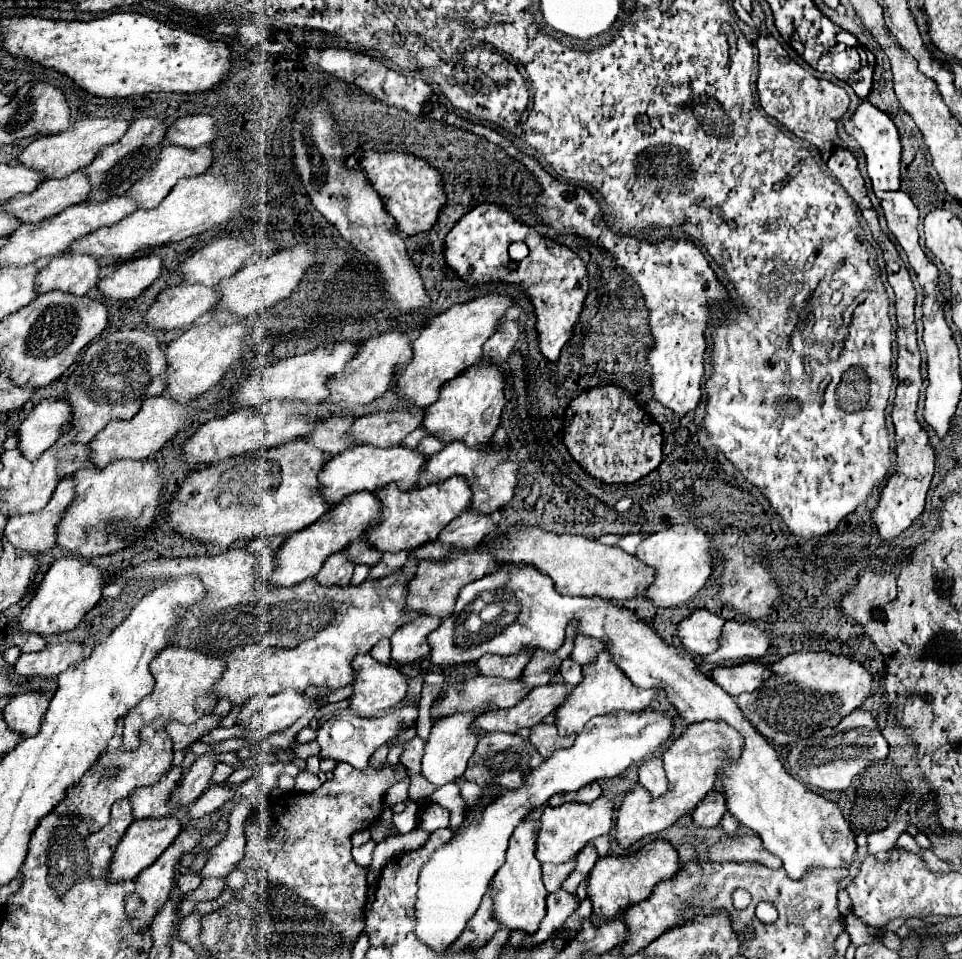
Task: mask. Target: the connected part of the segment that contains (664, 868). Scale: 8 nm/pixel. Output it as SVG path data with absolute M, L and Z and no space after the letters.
M654 839L646 843L640 851L628 853L628 855L606 855L600 857L590 873L588 879L588 899L592 901L592 923L596 921L608 921L616 917L616 913L622 913L628 909L628 905L634 905L638 901L644 901L658 883L672 879L678 873L678 853L674 845L666 839Z

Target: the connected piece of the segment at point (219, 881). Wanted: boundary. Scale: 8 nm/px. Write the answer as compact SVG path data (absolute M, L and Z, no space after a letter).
M208 877L208 879L202 879L200 889L196 889L196 893L188 893L184 897L192 897L196 901L212 901L224 891L224 887L226 887L224 877Z

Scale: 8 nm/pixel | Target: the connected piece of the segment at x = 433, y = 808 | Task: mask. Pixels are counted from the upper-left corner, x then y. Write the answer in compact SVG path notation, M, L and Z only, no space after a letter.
M426 805L420 809L420 815L418 815L418 829L424 829L428 833L434 833L436 829L442 829L442 827L448 827L450 819L448 819L448 811L440 805Z

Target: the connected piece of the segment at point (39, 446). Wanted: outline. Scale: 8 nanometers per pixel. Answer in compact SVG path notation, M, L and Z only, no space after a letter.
M44 399L18 429L18 449L36 461L44 449L54 445L72 427L72 405L66 399Z

